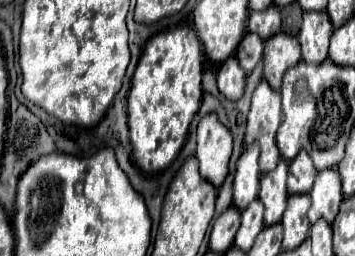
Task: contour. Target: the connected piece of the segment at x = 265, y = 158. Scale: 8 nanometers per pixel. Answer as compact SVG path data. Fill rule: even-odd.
M261 81L253 93L251 109L247 115L245 139L243 139L243 147L251 147L253 143L259 145L261 175L273 169L277 161L281 159L279 147L275 143L275 133L281 125L281 117L283 117L281 115L281 95L271 91L267 81Z

